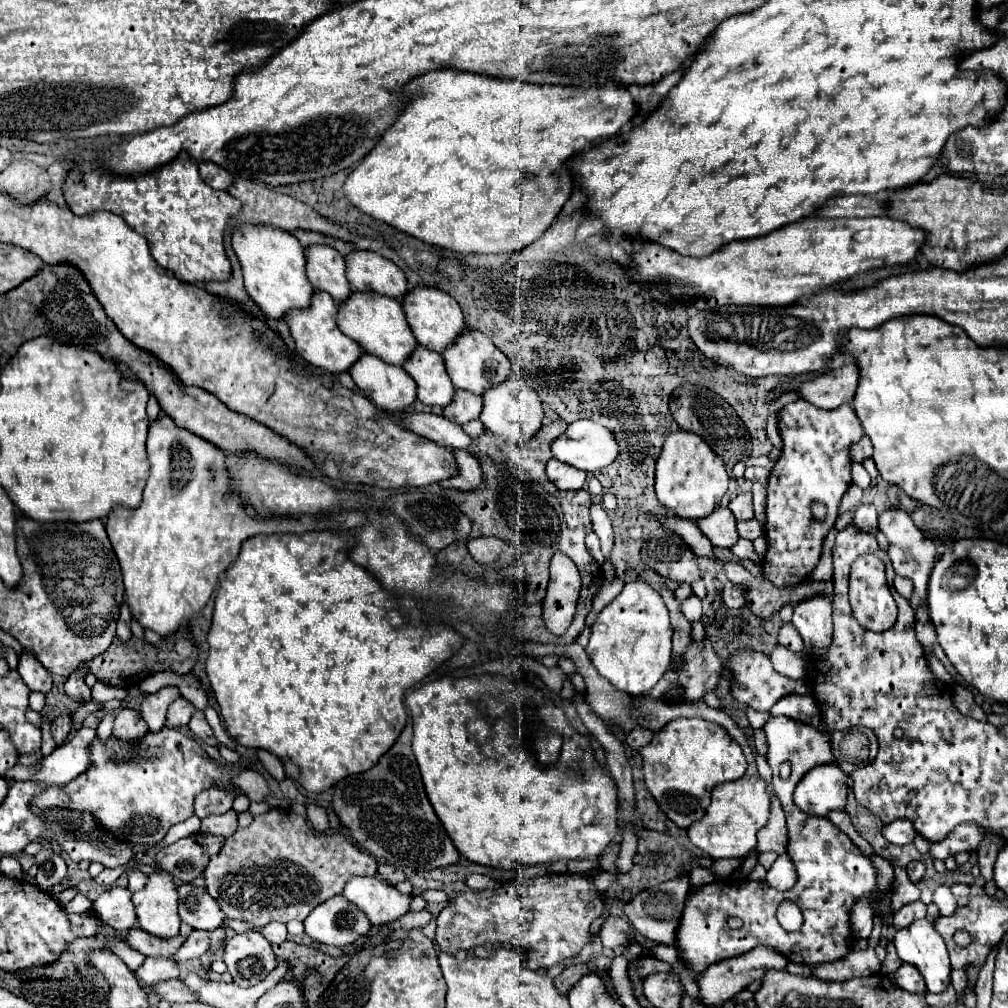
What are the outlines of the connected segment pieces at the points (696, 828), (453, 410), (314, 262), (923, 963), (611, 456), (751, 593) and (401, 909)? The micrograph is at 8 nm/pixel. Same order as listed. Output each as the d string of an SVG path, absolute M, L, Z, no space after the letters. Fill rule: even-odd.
M744 753L748 761L748 771L744 777L732 783L720 783L712 791L712 803L704 817L688 829L688 839L710 859L730 859L744 857L756 849L756 833L766 825L770 815L770 797L764 791L764 781L758 775L754 753Z
M456 389L452 405L446 405L442 415L458 425L464 425L472 419L478 419L480 411L482 411L482 397L476 397L476 393Z
M310 245L306 251L306 275L316 291L326 291L336 303L344 301L352 287L346 279L344 257L328 245Z
M920 919L908 929L898 929L892 939L898 957L914 965L926 979L930 993L942 993L950 983L950 959L944 939L936 933L934 923Z
M580 419L568 425L568 429L552 443L552 455L562 463L592 473L614 463L620 455L620 447L616 435L604 425Z
M724 563L724 573L730 583L744 589L748 609L762 621L770 621L784 605L798 605L800 601L824 595L830 601L834 599L832 581L812 581L806 579L794 589L778 589L764 577L750 575L740 563Z
M352 877L344 887L344 897L356 903L368 915L372 925L386 925L410 911L412 895L400 893L376 877Z

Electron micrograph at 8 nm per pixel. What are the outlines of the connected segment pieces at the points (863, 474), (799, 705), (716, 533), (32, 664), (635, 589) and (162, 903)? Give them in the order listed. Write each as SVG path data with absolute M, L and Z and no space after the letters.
M854 463L852 465L852 479L854 479L854 483L860 487L860 489L866 489L868 485L870 485L870 475L868 475L868 471L860 465L860 463Z
M790 695L780 699L772 709L772 715L786 715L790 719L798 719L798 721L806 721L808 725L820 725L822 717L820 717L820 709L816 705L814 697L798 697L798 695Z
M728 507L714 509L708 517L696 521L696 525L712 541L714 547L730 549L738 541L736 519Z
M24 651L20 655L18 673L22 675L22 679L30 687L30 691L48 693L52 689L52 675L48 673L48 669L44 669L44 665L40 665L40 661L36 661L34 653Z
M644 581L626 583L622 593L598 615L586 653L598 673L614 687L632 697L650 693L668 671L672 657L672 625L660 593Z
M158 869L148 875L142 891L132 895L138 923L144 931L156 937L176 937L180 929L178 917L178 889L174 877Z

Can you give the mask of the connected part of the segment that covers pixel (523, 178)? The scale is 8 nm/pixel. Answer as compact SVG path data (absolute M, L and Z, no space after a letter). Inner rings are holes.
M444 69L444 71L434 71L428 75L422 75L414 79L412 83L406 85L406 97L410 99L404 105L404 113L398 117L398 121L384 133L384 137L378 141L378 145L364 157L362 163L354 167L354 171L348 175L344 193L348 201L358 207L362 213L380 219L392 227L396 227L402 233L408 233L424 243L444 247L456 253L514 253L536 241L558 217L562 211L564 203L572 195L572 171L566 167L566 161L574 155L580 155L590 143L596 139L608 139L620 131L624 123L628 123L636 113L638 105L632 101L632 95L628 89L620 89L616 81L608 81L608 85L602 87L588 87L588 89L578 89L578 87L562 87L562 85L538 85L538 83L528 83L520 79L498 79L498 77L488 77L488 75L476 75L476 73L466 73L466 71L454 71L454 69Z

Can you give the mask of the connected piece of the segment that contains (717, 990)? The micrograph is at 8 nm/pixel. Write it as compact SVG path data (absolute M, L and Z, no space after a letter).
M756 947L740 957L732 957L732 959L724 959L718 961L714 965L710 965L702 975L696 977L698 987L700 987L700 1001L704 1005L722 1005L726 999L738 995L740 991L744 991L748 987L748 983L762 979L766 971L770 969L786 969L788 959L782 953L776 953L776 949L768 949L768 947Z

